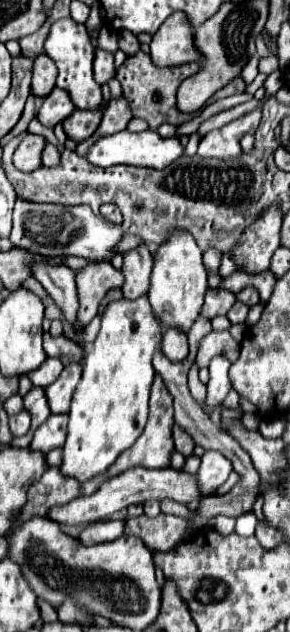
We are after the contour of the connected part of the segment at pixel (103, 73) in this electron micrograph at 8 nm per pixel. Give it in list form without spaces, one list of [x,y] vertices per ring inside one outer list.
[[[96,48],[96,56],[94,56],[94,80],[98,84],[106,84],[112,76],[114,76],[114,56],[106,50]]]

